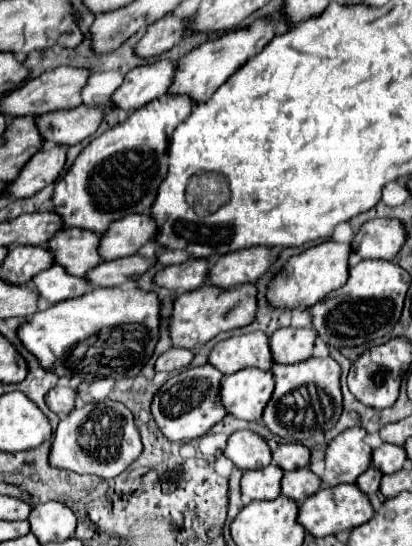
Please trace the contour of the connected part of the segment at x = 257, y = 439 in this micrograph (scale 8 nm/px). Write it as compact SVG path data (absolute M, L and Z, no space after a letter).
M239 430L231 434L223 454L241 470L257 470L259 466L267 466L271 462L271 450L267 442L251 430Z

